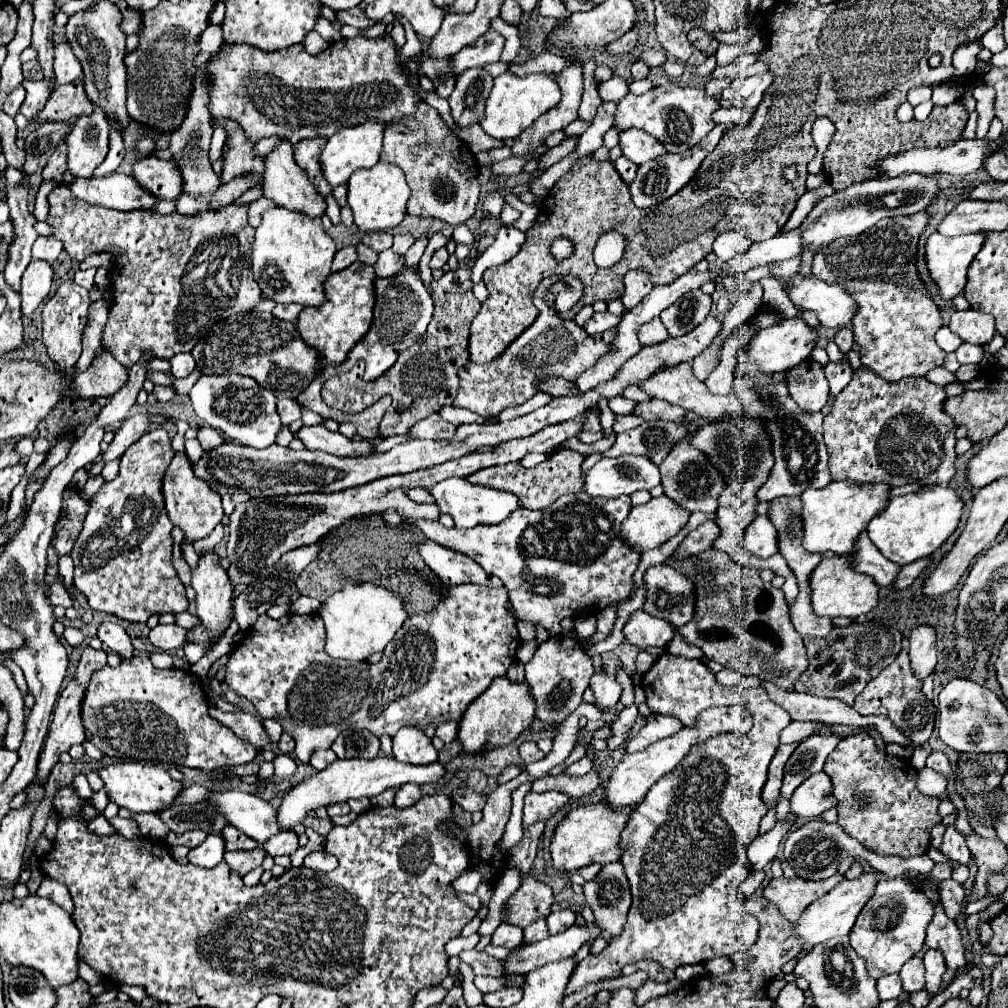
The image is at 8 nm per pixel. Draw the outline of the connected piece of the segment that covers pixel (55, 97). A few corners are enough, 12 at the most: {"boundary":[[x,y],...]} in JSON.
{"boundary":[[82,81],[56,85],[30,125],[90,115]]}

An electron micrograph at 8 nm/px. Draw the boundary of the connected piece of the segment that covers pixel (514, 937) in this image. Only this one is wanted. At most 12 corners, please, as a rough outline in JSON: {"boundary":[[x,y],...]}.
{"boundary":[[500,923],[492,935],[494,945],[518,947],[524,939],[522,929]]}

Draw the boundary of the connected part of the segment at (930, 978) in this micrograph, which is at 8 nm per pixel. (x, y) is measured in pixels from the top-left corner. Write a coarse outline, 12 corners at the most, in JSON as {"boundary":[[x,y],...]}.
{"boundary":[[942,951],[924,953],[926,991],[938,991],[946,971]]}

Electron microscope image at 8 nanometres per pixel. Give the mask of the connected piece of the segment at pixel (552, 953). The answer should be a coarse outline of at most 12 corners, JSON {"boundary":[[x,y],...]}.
{"boundary":[[572,925],[508,955],[506,973],[530,973],[572,957],[602,933]]}

